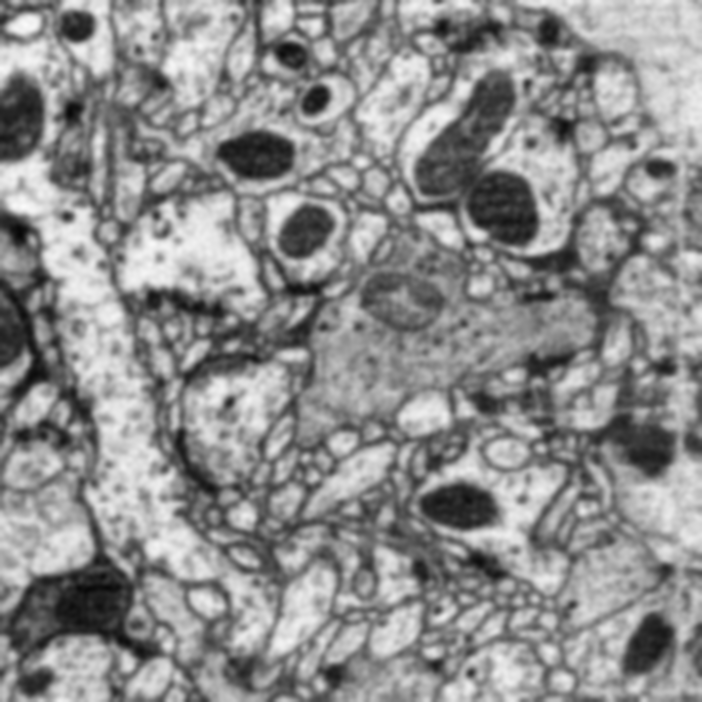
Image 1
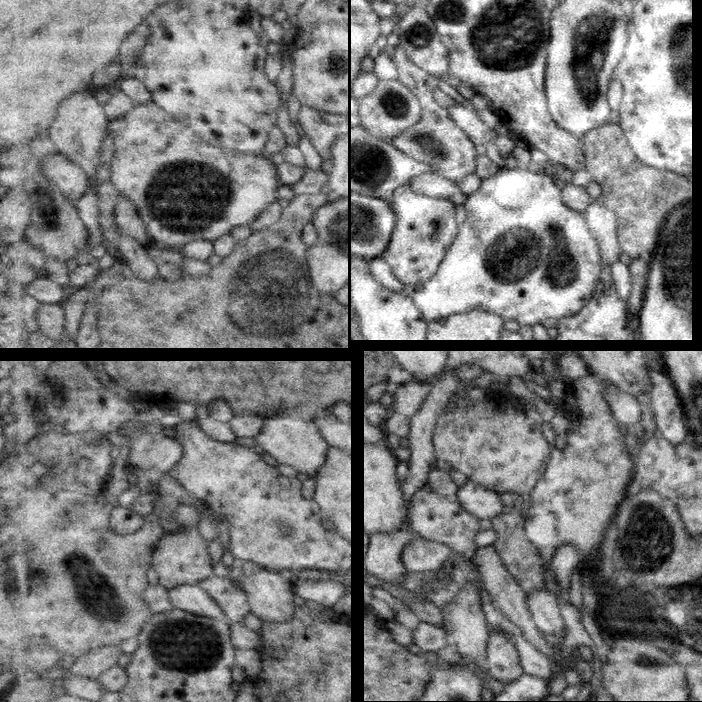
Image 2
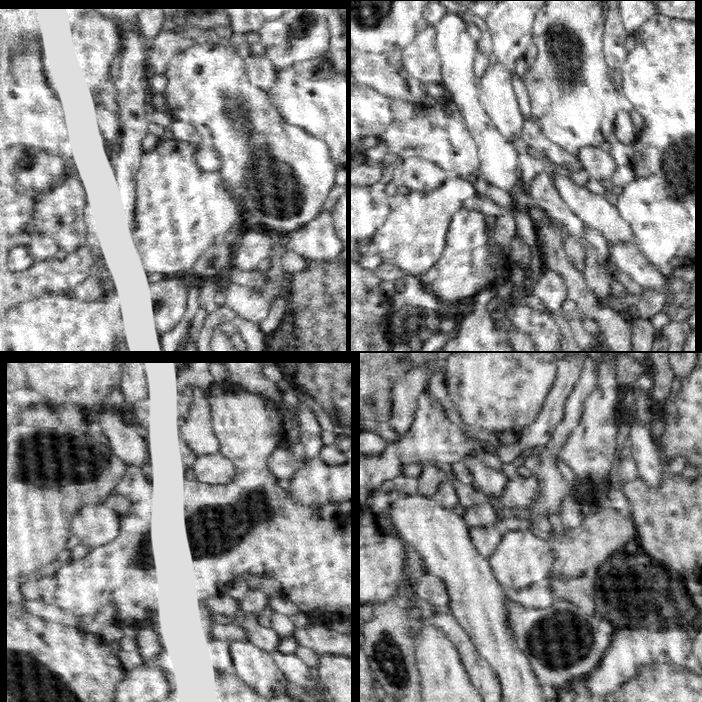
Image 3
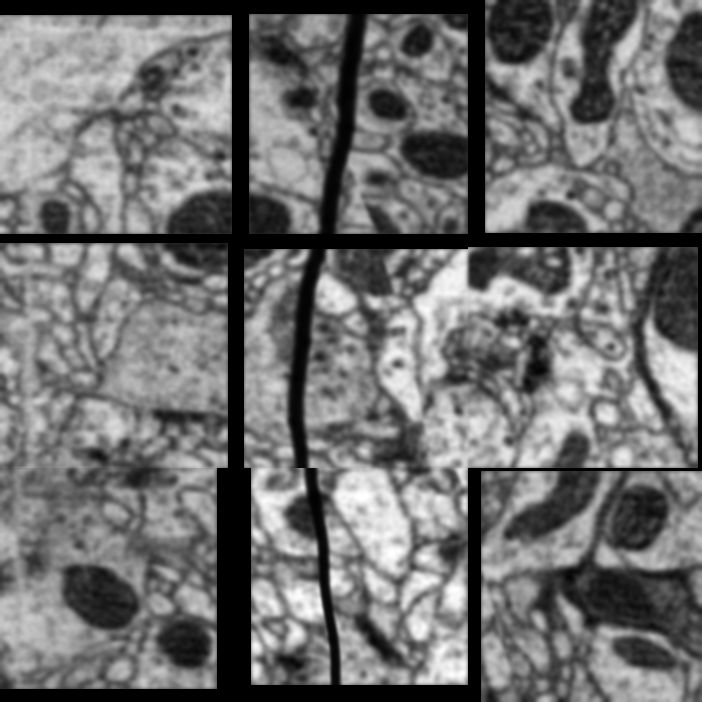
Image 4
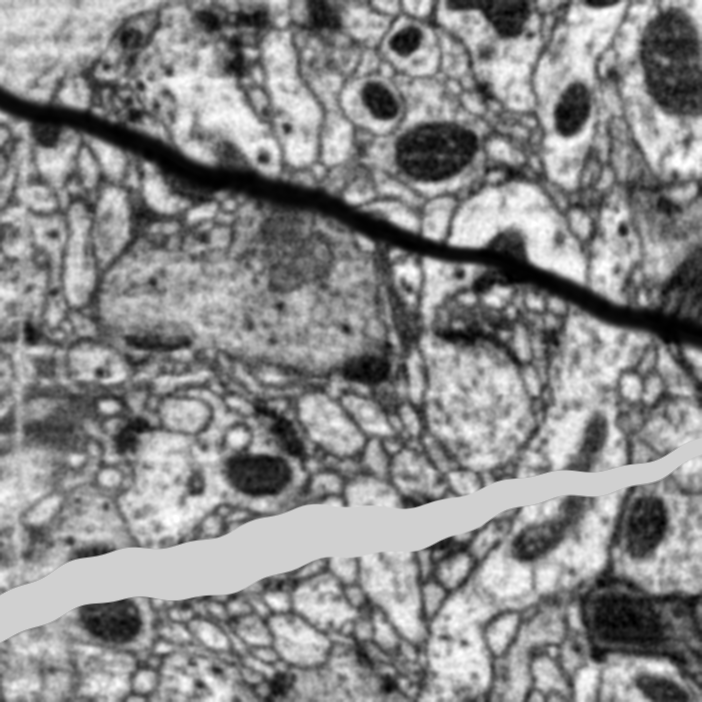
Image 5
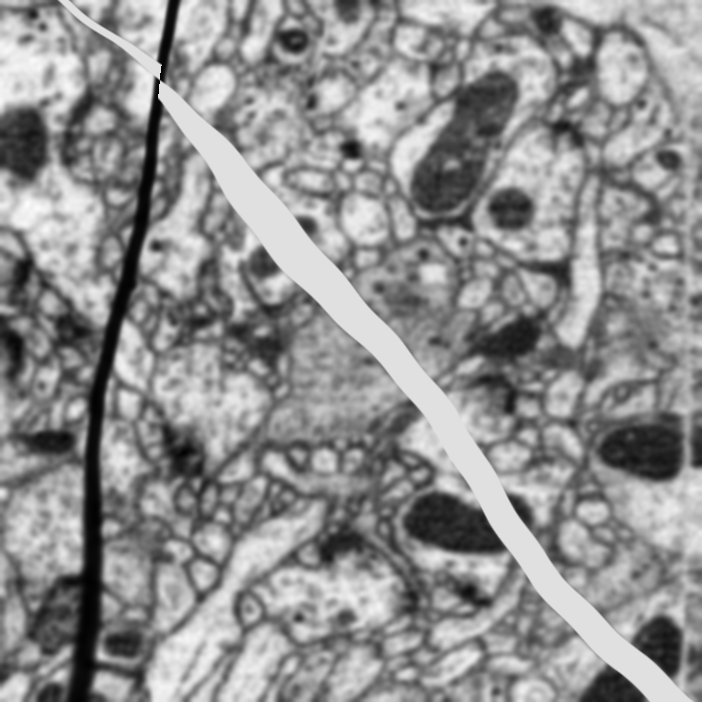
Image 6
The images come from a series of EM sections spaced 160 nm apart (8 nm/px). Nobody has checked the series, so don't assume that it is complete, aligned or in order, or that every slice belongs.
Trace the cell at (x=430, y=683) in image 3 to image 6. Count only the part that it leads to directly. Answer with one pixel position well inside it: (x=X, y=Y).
(x=263, y=646)

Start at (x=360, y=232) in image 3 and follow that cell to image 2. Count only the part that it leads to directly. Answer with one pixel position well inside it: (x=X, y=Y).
(x=332, y=270)

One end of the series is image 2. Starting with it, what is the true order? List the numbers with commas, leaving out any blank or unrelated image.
2, 4, 5, 1, 6, 3

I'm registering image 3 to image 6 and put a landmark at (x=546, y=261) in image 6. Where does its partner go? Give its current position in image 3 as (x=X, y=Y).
(x=169, y=266)

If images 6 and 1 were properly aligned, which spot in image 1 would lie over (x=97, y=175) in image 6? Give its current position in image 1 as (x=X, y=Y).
(x=92, y=175)

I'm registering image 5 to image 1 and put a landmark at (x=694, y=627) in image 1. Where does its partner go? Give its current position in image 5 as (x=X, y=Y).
(x=13, y=644)

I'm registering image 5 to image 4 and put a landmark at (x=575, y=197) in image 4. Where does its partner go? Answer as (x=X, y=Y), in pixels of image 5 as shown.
(x=558, y=210)

